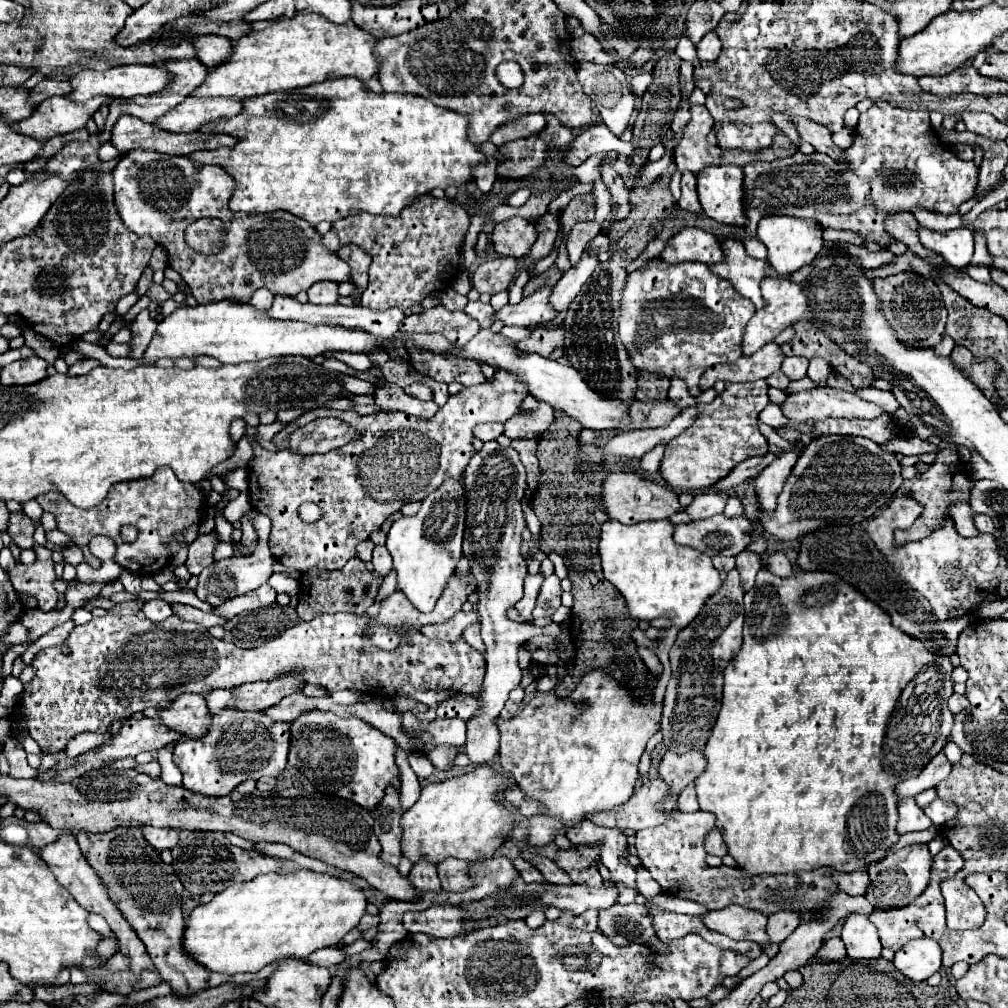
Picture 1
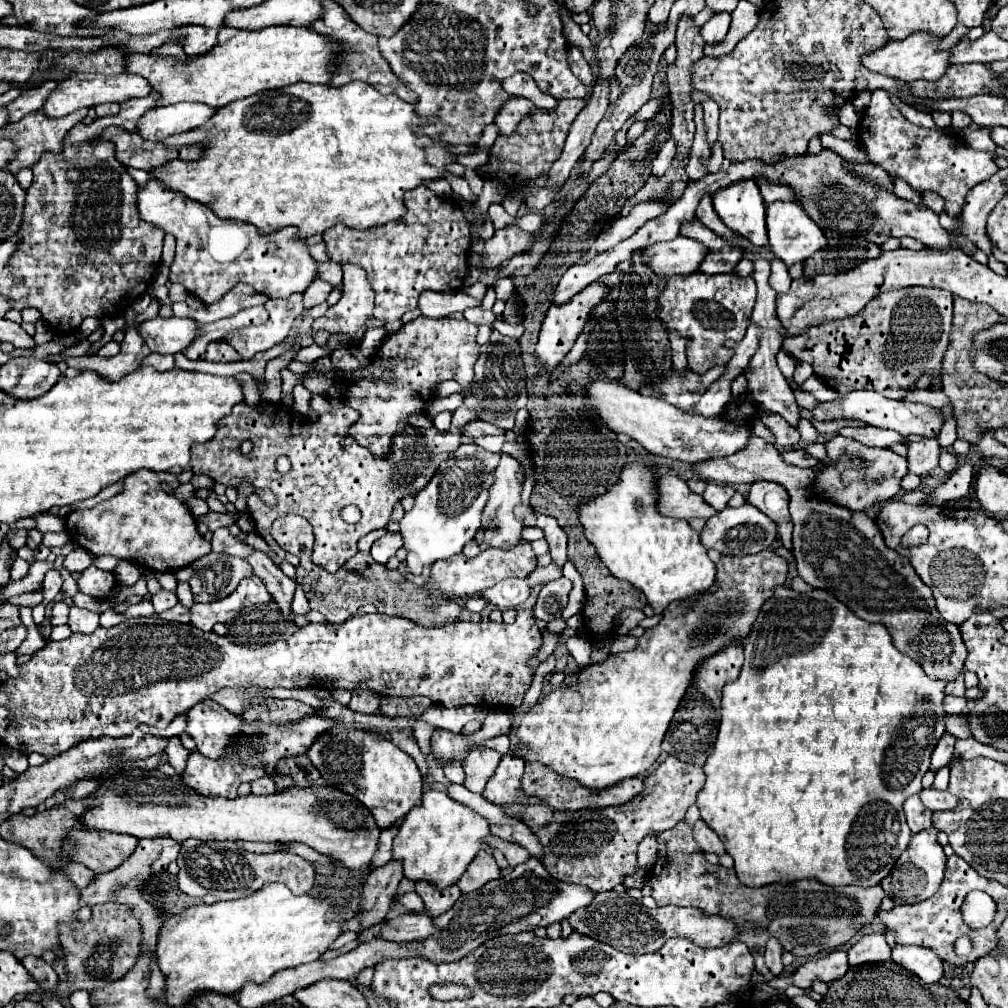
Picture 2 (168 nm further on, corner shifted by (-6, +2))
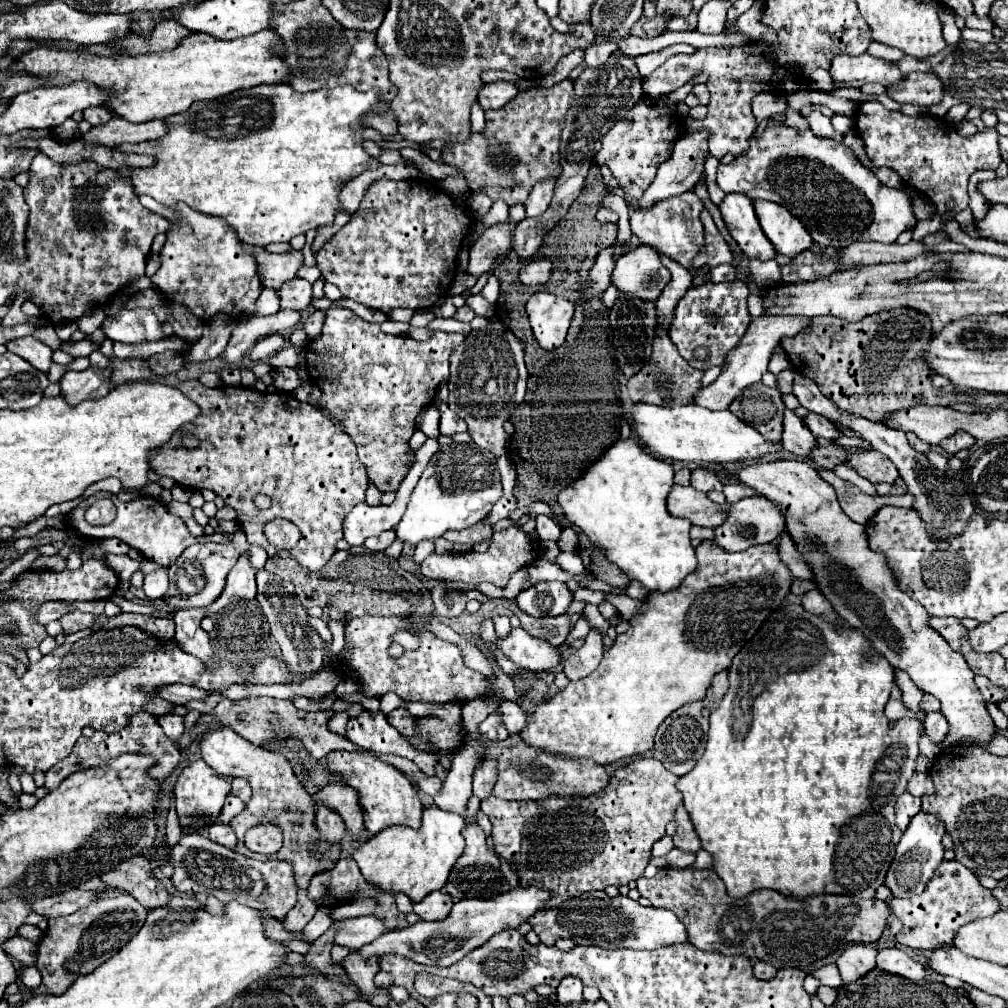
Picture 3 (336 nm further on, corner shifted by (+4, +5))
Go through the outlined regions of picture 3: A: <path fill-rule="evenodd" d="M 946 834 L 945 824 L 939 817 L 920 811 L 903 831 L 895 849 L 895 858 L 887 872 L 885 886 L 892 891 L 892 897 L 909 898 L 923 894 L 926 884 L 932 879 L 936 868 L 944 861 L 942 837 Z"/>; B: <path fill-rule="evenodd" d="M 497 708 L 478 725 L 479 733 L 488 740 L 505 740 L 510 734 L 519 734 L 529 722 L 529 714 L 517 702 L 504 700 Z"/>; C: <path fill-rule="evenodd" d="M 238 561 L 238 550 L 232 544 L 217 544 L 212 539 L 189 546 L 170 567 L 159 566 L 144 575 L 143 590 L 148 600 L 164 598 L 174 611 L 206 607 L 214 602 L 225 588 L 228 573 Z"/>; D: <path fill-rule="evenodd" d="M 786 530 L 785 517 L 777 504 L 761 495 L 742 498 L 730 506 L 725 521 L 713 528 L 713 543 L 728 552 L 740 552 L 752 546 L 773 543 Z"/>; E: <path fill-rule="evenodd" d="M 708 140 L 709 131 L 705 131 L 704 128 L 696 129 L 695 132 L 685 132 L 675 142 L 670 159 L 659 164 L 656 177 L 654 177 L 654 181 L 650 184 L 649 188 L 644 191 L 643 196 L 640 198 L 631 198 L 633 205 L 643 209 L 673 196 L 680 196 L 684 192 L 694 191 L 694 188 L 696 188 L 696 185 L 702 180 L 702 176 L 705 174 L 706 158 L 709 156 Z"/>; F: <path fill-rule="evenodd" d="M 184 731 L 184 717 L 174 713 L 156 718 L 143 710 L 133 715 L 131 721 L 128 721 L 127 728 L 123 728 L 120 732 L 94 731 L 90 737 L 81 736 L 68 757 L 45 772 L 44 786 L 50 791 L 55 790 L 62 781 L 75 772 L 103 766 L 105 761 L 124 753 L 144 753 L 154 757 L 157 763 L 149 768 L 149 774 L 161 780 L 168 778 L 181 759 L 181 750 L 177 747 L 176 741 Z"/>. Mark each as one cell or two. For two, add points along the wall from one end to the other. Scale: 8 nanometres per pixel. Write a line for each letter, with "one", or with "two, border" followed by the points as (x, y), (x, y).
A: one
B: two, border (497, 709), (502, 722), (509, 734)
C: two, border (169, 567), (168, 586), (163, 597)
D: one
E: one
F: two, border (156, 718), (155, 720), (161, 727), (161, 730), (175, 742)

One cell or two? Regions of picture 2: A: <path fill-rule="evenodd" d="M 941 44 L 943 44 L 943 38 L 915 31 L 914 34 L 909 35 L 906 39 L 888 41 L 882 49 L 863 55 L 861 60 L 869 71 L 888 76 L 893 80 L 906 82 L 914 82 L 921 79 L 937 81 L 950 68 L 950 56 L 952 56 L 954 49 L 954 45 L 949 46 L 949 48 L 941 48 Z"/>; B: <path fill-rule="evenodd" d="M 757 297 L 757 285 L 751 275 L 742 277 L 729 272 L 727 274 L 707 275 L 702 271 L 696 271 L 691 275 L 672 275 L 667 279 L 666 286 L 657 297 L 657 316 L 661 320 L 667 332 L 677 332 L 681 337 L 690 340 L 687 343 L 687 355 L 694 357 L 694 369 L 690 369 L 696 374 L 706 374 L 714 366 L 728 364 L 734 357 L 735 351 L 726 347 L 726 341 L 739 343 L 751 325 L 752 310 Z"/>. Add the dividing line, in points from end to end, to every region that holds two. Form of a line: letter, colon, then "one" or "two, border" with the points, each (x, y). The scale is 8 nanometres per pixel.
A: one
B: one

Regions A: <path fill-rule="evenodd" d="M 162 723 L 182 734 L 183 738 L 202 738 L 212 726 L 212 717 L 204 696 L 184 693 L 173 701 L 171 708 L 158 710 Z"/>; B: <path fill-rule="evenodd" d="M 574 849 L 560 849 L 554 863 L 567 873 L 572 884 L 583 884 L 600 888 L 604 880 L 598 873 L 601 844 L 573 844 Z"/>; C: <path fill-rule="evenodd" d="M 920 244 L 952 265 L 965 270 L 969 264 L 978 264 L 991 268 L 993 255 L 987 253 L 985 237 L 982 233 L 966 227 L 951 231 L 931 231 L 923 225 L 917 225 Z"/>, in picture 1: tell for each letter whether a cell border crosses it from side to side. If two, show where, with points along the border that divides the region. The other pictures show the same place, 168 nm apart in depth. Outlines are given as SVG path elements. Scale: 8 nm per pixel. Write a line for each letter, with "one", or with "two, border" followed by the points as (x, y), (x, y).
A: one
B: one
C: two, border (973, 230), (974, 252), (970, 260), (971, 263)

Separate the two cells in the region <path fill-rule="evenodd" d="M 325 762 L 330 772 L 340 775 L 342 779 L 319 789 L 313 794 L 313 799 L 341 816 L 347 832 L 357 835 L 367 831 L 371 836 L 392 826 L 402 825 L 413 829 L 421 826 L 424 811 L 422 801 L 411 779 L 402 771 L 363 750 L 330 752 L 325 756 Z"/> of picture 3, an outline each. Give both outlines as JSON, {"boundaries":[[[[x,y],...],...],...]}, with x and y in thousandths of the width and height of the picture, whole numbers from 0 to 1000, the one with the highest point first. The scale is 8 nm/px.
{"boundaries":[[[[360,744],[327,746],[322,750],[322,756],[328,767],[337,769],[338,776],[349,780],[357,789],[361,820],[366,829],[389,819],[399,818],[410,822],[418,819],[421,805],[419,795],[408,773],[399,765]]],[[[338,775],[325,778],[311,788],[313,797],[320,797],[322,801],[338,810],[338,813],[341,813],[344,825],[350,826],[350,828],[362,824],[356,792],[357,789],[349,780]]]]}

